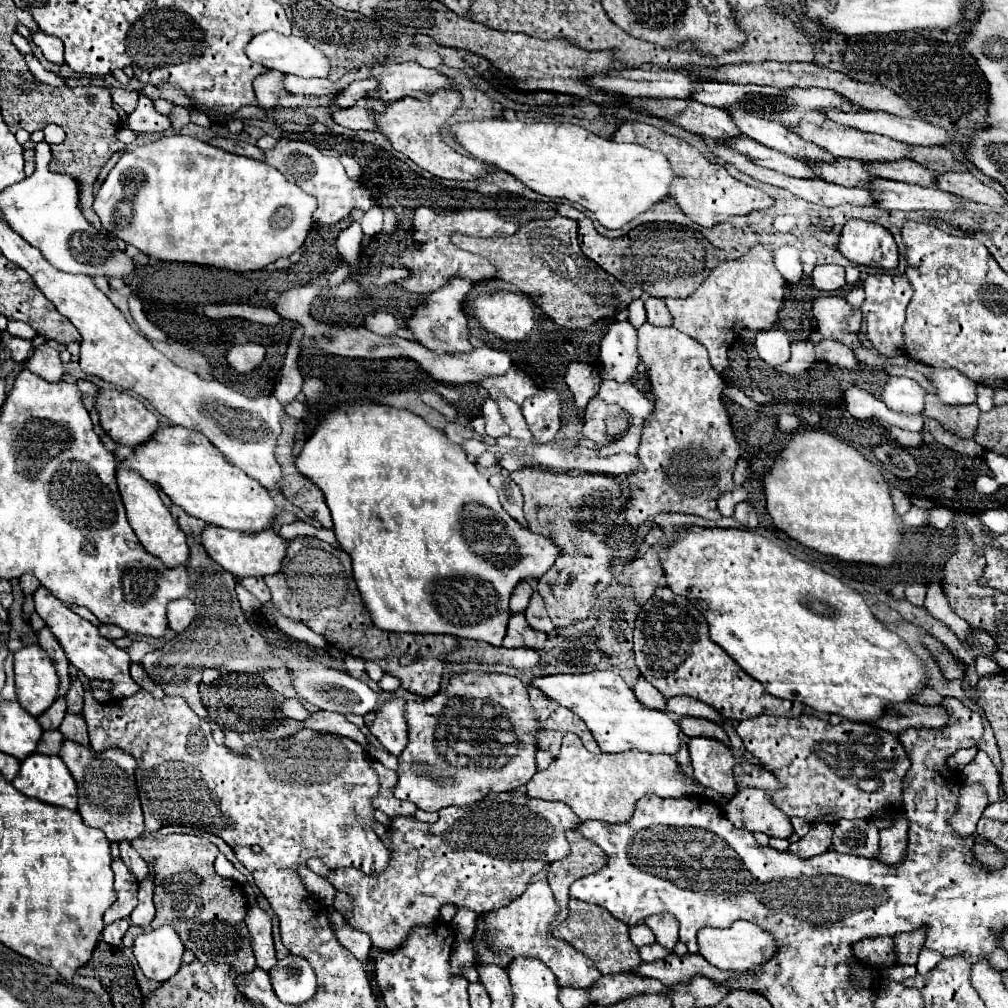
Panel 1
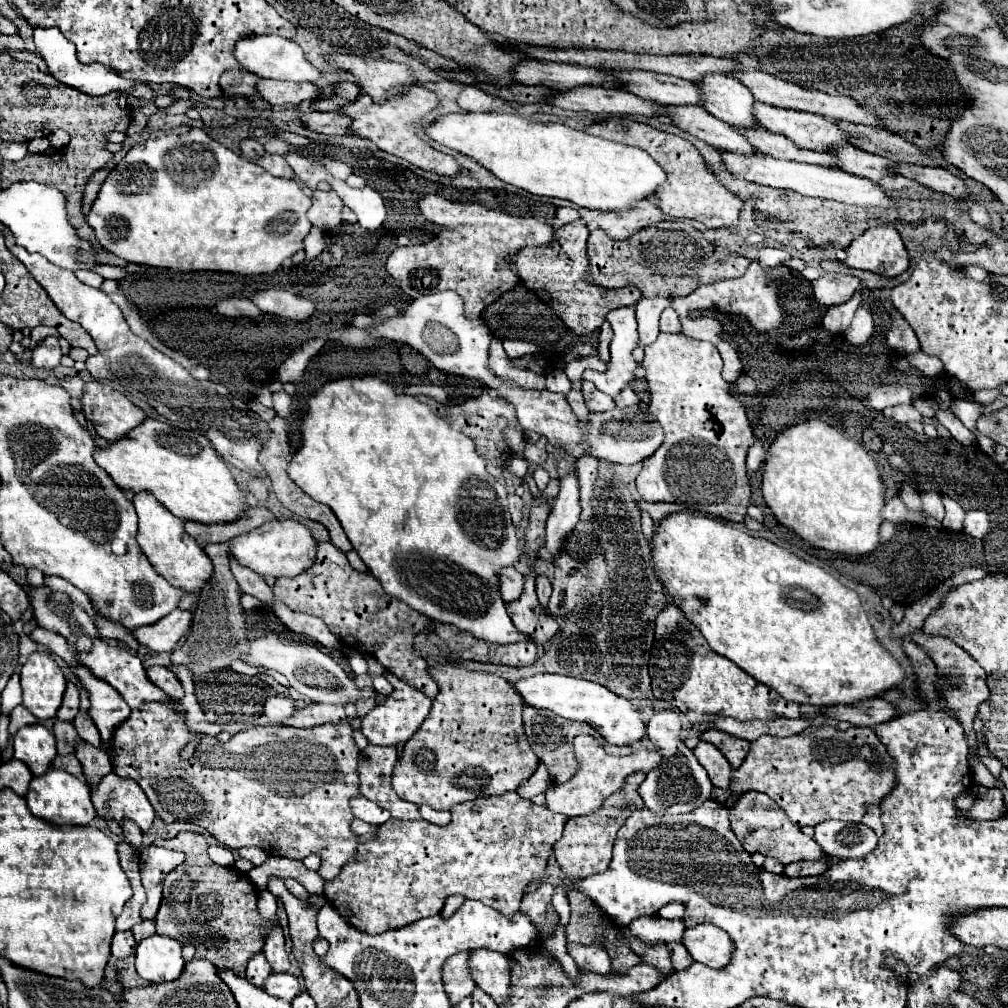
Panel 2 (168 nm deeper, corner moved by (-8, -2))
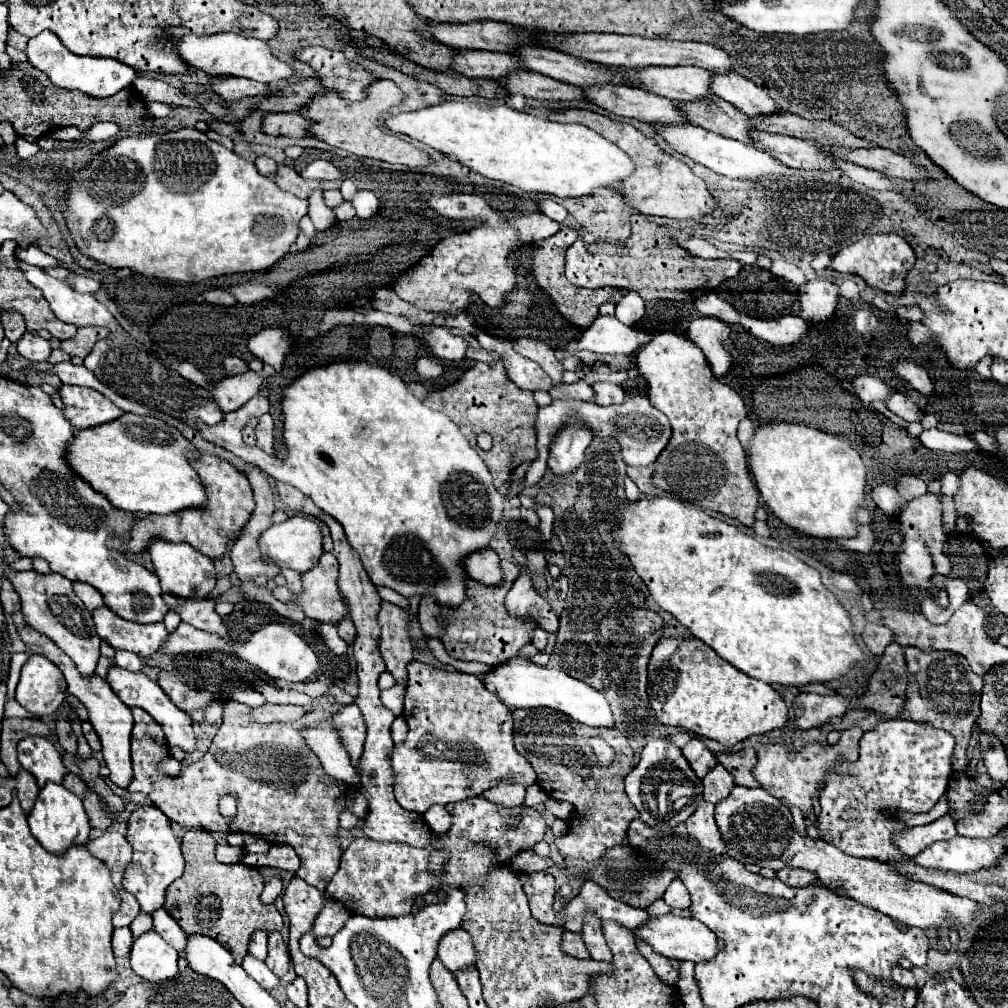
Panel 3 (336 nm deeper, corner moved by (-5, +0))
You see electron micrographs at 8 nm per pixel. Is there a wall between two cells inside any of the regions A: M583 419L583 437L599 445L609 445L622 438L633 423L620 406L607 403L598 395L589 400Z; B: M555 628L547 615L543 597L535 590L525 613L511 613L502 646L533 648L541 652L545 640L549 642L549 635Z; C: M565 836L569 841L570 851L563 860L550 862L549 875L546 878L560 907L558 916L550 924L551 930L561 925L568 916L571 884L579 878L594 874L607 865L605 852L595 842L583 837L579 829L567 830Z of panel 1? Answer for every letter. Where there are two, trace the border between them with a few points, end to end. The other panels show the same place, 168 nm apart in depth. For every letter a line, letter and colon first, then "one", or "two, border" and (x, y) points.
A: two, border (622, 412), (610, 414), (604, 420), (604, 434), (611, 441)
B: two, border (524, 613), (525, 620), (532, 627), (544, 631), (548, 635)
C: one

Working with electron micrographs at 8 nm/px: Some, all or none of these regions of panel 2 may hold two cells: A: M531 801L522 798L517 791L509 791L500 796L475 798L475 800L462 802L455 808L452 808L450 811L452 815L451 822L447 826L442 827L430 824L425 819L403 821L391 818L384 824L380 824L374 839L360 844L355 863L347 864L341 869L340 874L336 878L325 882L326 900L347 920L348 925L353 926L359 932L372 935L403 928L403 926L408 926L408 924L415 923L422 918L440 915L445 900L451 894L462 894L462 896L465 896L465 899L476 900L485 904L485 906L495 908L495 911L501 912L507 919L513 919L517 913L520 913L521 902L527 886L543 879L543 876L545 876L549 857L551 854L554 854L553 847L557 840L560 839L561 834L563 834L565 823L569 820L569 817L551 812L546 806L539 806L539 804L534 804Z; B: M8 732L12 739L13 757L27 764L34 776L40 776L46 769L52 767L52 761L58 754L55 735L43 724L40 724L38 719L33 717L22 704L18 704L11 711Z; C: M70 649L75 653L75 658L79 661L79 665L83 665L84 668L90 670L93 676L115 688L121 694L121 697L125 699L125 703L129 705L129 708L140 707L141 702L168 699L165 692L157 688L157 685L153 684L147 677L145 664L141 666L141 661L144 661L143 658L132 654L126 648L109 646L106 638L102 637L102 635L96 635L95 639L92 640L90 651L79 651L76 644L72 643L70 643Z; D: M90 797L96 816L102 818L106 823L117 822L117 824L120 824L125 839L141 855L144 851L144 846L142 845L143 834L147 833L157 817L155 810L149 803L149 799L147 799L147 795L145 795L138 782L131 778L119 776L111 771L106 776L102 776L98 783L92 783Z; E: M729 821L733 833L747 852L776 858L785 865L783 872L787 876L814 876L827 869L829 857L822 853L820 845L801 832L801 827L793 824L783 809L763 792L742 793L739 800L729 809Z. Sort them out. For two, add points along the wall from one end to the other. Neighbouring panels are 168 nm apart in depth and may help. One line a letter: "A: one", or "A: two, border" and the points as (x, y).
A: one
B: two, border (38, 722), (27, 723), (21, 726), (11, 737)
C: one
D: two, border (120, 824), (129, 820), (143, 833)
E: two, border (823, 854), (816, 859), (803, 858), (797, 861), (790, 861), (785, 865)

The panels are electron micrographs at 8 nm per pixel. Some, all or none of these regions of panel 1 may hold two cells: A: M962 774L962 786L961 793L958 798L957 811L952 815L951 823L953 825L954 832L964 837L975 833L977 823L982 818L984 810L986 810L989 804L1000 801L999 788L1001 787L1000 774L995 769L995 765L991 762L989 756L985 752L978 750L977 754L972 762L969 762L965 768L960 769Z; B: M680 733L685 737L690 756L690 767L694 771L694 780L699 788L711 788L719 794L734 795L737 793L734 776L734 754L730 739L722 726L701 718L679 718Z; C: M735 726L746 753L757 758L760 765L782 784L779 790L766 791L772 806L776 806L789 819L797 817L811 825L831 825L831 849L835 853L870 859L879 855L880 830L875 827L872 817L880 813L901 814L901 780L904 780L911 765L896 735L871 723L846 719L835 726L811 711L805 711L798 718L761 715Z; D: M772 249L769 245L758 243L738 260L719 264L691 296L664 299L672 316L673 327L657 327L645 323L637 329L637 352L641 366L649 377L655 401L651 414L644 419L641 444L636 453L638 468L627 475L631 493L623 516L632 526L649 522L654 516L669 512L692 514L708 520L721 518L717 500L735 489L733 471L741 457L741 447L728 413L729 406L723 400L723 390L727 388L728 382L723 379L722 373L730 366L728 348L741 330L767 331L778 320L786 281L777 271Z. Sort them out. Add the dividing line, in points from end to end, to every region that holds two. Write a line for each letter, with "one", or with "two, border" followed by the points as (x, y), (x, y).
A: two, border (963, 784), (981, 784), (986, 789), (987, 797), (991, 802)
B: two, border (686, 740), (689, 737), (702, 735), (704, 737), (712, 737), (729, 746)
C: two, border (871, 819), (868, 817), (842, 818), (831, 825)
D: two, border (673, 327), (692, 336), (706, 350), (710, 365), (721, 373)

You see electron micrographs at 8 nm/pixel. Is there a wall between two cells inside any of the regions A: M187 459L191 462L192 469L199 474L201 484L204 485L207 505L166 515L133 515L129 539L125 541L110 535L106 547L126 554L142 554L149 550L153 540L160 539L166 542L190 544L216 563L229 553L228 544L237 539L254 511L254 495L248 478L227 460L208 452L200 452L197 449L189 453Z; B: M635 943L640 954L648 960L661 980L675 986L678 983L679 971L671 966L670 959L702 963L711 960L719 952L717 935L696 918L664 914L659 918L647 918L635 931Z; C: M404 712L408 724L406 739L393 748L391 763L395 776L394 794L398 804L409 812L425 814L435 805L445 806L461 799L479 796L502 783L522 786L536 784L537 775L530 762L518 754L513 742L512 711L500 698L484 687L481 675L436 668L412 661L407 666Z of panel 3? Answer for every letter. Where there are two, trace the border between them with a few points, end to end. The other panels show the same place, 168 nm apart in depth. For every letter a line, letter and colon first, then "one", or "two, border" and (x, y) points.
A: one
B: two, border (635, 939), (641, 939), (657, 953), (669, 959)
C: one

